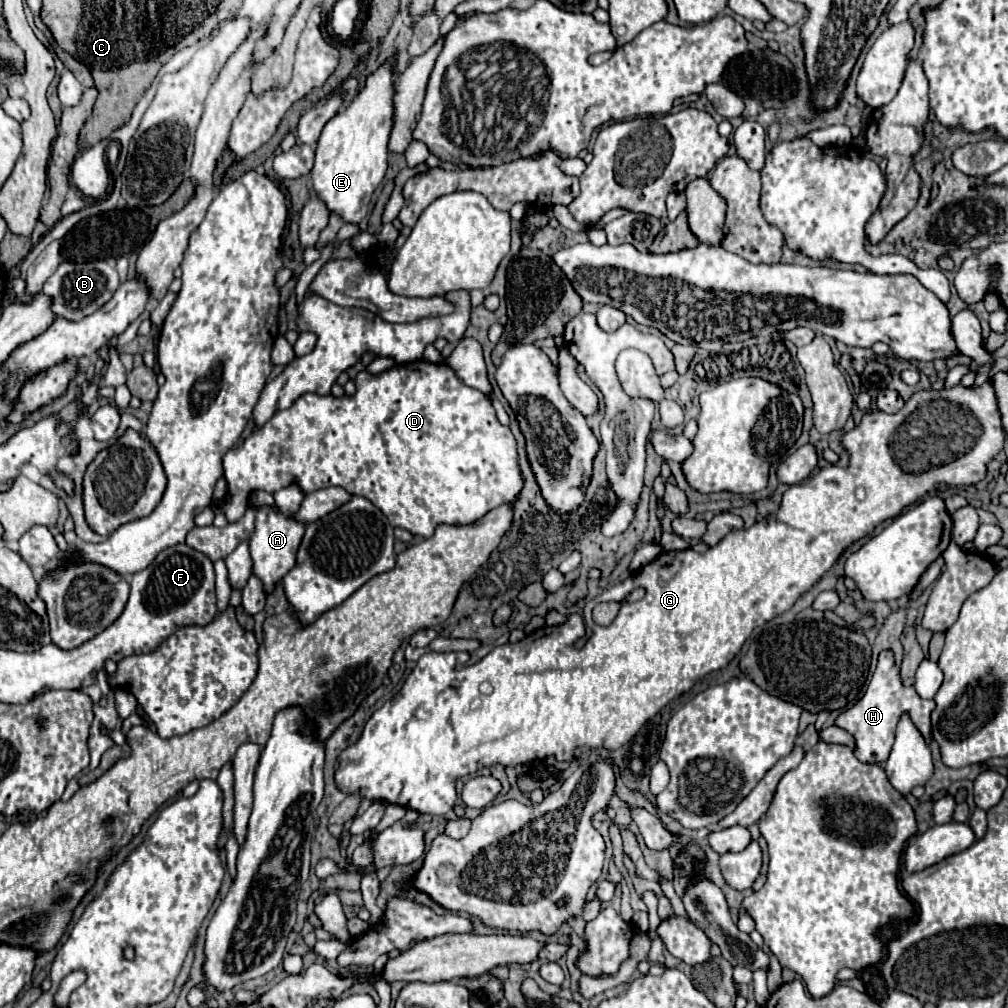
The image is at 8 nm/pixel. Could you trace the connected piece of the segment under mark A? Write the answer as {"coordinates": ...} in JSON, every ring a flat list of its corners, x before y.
{"coordinates":[[296,486,282,488,282,490,274,492,274,498,276,498,276,508,258,508,256,530,248,540,252,562,254,562,252,572,254,572,256,578,260,578,266,594,270,594,274,590,274,586,278,582,282,582,284,574,294,568,296,552,298,552,300,540,302,540,302,534,304,534,304,524,298,524,298,522,290,520,290,514,294,514,294,510,298,510,298,506,304,498,302,490,298,490]]}

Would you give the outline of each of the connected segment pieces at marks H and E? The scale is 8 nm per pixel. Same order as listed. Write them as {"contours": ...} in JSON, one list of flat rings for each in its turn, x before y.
{"contours":[[[882,650,878,656,878,664,874,670,874,676,868,684,866,694,850,708,846,708,844,712,840,712,840,716,836,718,836,726,844,728,848,734,854,736,854,756,860,762,868,762,868,764,876,764,876,762,886,762,894,738,896,738,896,726,902,714,908,714,910,720,914,722,914,726,920,730,920,734,924,736,926,744,930,744,932,740,932,722,930,722,930,714,936,708,934,700,924,700,918,696,918,692,910,686,902,684,900,678,900,668,896,664,894,652,892,650]],[[398,54,390,56,376,72,368,74,364,88,352,98,346,110,330,118,318,138,316,160,312,168,312,190,326,202,330,212,338,212,346,222,360,222,376,186,382,182,388,166,388,138,394,126,394,92,398,78]]]}

